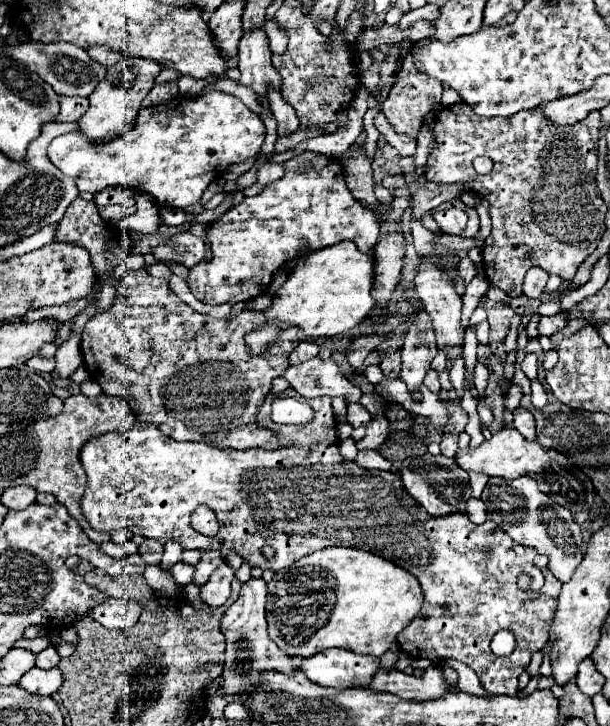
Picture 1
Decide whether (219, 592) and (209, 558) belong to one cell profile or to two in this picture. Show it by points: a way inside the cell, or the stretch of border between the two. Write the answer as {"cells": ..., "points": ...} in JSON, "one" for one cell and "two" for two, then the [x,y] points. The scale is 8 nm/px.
{"cells":"two","points":[[200,588],[203,585],[205,585],[205,583],[209,581],[209,577],[222,564],[225,564],[226,562]]}

